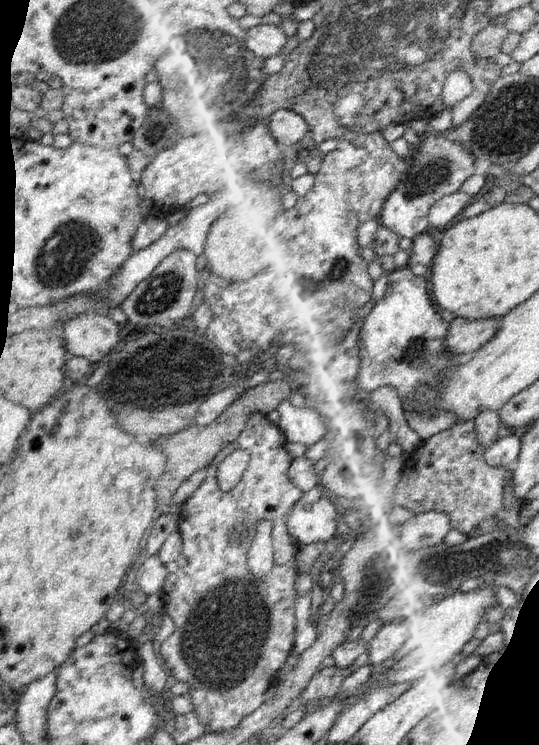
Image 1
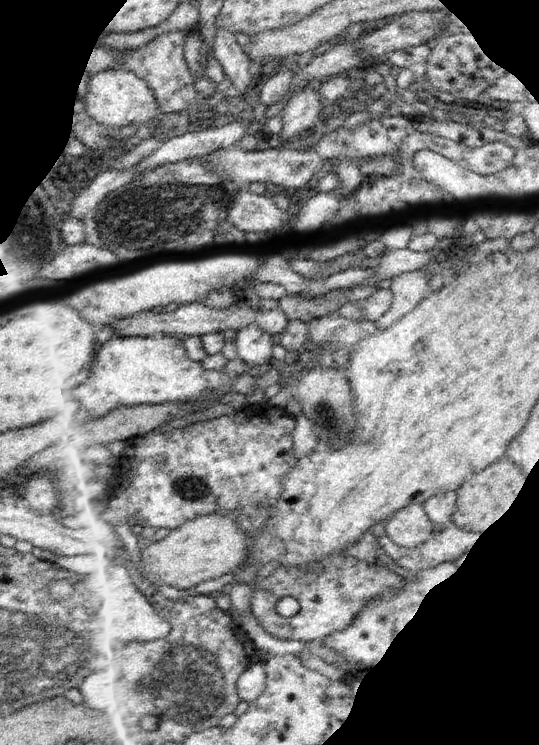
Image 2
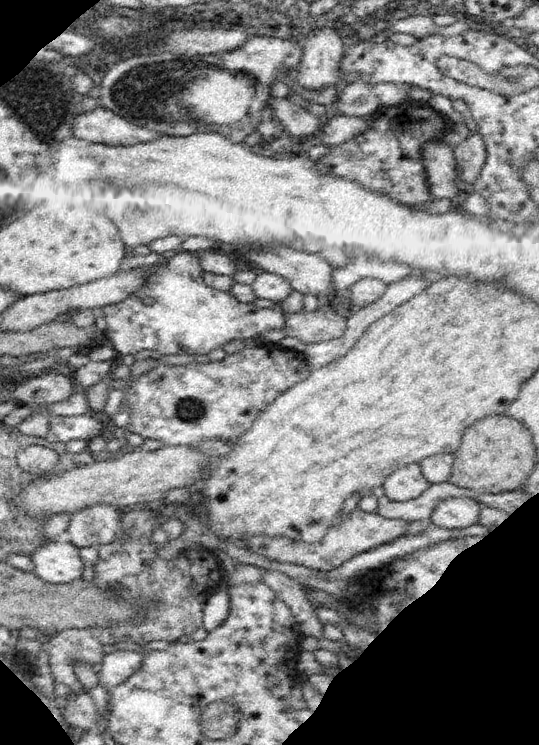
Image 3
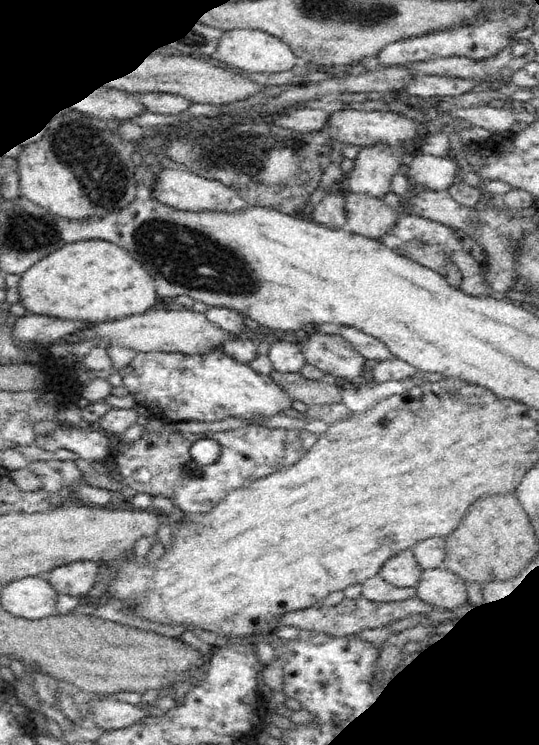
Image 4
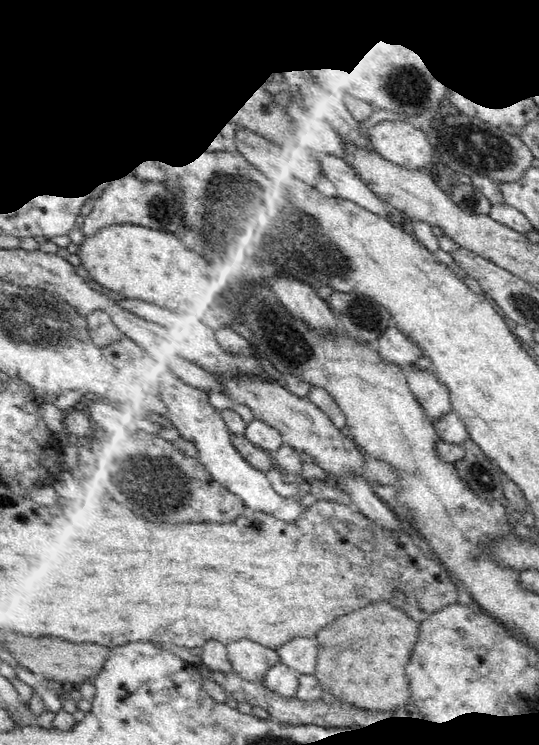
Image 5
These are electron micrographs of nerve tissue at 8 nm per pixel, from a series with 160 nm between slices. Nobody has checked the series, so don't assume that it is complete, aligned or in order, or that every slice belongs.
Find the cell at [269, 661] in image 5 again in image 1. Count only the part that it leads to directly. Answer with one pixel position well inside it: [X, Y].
[91, 336]

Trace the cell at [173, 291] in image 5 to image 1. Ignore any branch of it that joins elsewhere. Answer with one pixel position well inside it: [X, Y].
[484, 266]

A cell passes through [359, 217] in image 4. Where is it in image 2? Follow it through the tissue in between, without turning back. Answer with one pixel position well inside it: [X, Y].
[247, 212]

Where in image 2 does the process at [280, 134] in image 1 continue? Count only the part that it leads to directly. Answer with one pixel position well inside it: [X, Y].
[124, 614]

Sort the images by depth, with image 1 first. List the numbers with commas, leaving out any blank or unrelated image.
1, 2, 3, 4, 5

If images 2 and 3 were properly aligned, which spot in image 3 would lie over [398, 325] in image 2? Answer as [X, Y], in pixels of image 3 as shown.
[418, 288]

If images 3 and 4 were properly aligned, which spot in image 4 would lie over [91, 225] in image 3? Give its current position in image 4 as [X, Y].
[114, 275]

